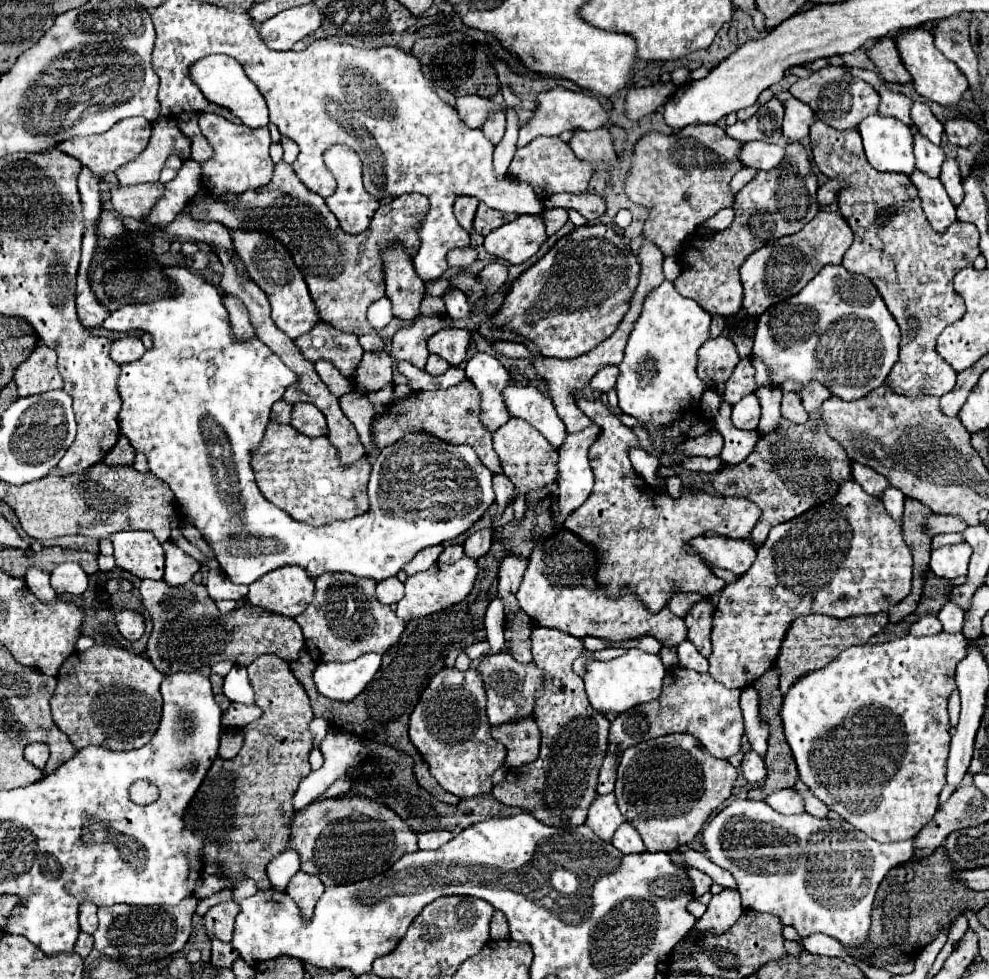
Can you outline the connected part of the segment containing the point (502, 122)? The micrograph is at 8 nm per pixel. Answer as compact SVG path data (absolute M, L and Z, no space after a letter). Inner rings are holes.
M498 110L492 112L492 114L486 118L484 126L482 126L482 132L484 132L494 144L498 144L498 142L502 140L504 130L506 130L506 118L504 118L504 112L498 112Z

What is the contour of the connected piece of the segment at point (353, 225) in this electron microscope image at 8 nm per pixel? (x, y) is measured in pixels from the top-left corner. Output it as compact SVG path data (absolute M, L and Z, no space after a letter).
M332 146L324 154L324 162L338 182L336 192L330 198L326 198L328 208L334 212L334 216L340 222L340 228L344 232L348 232L348 234L364 232L370 226L374 212L378 210L378 200L372 194L368 194L362 184L362 162L358 160L358 154L354 150L350 150L348 146Z

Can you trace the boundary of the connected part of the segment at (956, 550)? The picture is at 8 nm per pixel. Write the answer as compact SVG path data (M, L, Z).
M966 542L962 544L954 544L954 546L942 546L942 548L936 548L932 552L932 562L930 562L930 568L936 576L942 576L942 578L948 578L948 580L954 580L962 574L968 572L968 560L970 560L970 546Z

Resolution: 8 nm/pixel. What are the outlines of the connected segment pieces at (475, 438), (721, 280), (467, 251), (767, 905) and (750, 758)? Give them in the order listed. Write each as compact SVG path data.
M462 380L460 384L446 388L446 390L432 390L432 392L420 390L400 402L392 402L388 406L386 414L374 422L372 430L374 430L374 440L380 448L394 444L398 438L402 438L404 434L408 434L412 430L430 432L450 444L470 444L490 472L496 472L496 474L502 472L500 460L492 448L492 432L486 430L486 426L480 418L478 388L470 380Z
M792 142L786 146L786 152L786 160L776 168L782 170L780 174L758 172L756 178L736 194L736 216L728 230L714 232L712 236L694 234L684 242L678 254L682 272L674 280L676 290L682 296L696 300L712 316L730 316L742 308L740 266L752 252L782 236L802 230L820 210L816 202L818 182L810 170L804 146Z
M468 246L468 248L454 248L446 256L448 266L450 268L460 268L460 270L468 268L476 258L478 258L478 254L476 254L476 248L472 248L472 246Z
M734 798L704 826L702 846L714 864L734 876L744 908L778 916L782 924L794 926L802 938L822 932L842 944L866 940L870 928L870 906L878 884L892 866L904 864L914 856L914 838L882 844L844 820L814 818L806 812L782 816L772 808L744 808L744 800L740 798Z
M746 752L744 758L742 758L742 764L740 764L740 770L744 774L744 778L754 784L754 782L760 782L764 776L766 776L766 768L764 768L764 762L762 758L756 754L756 752Z

